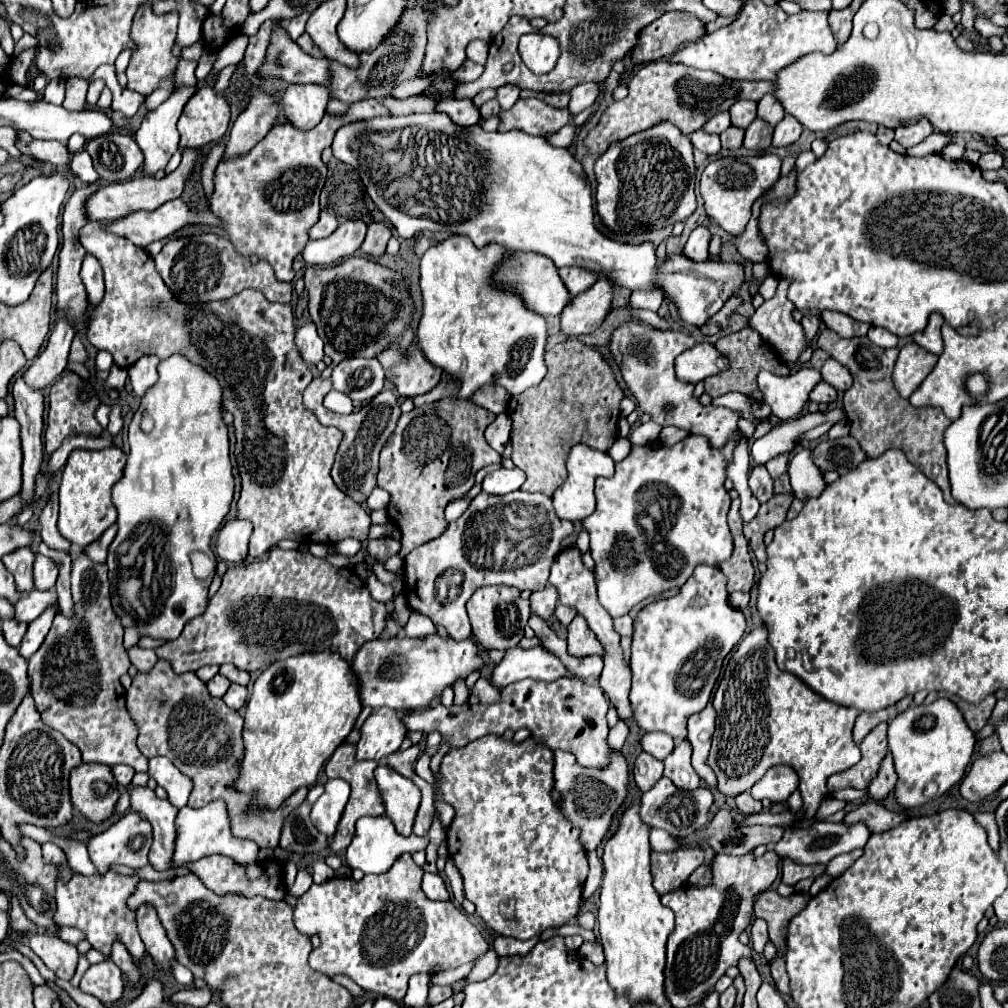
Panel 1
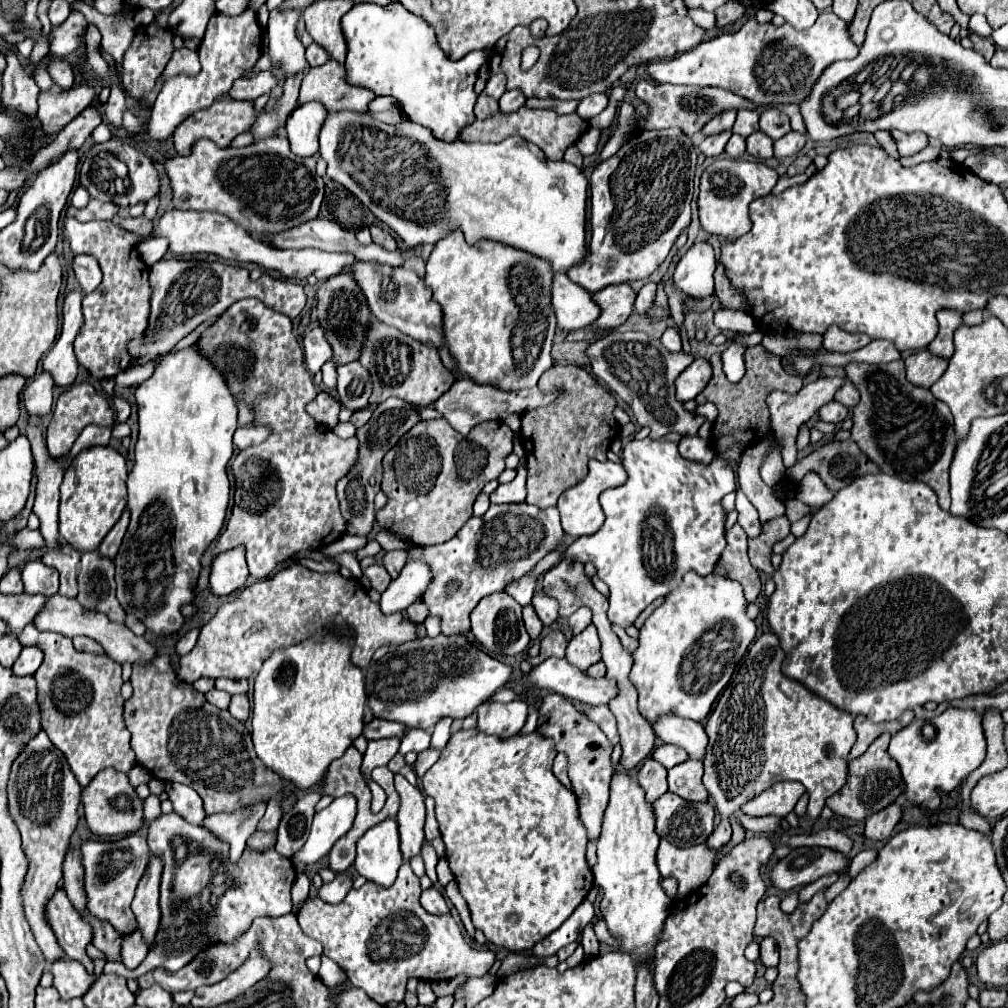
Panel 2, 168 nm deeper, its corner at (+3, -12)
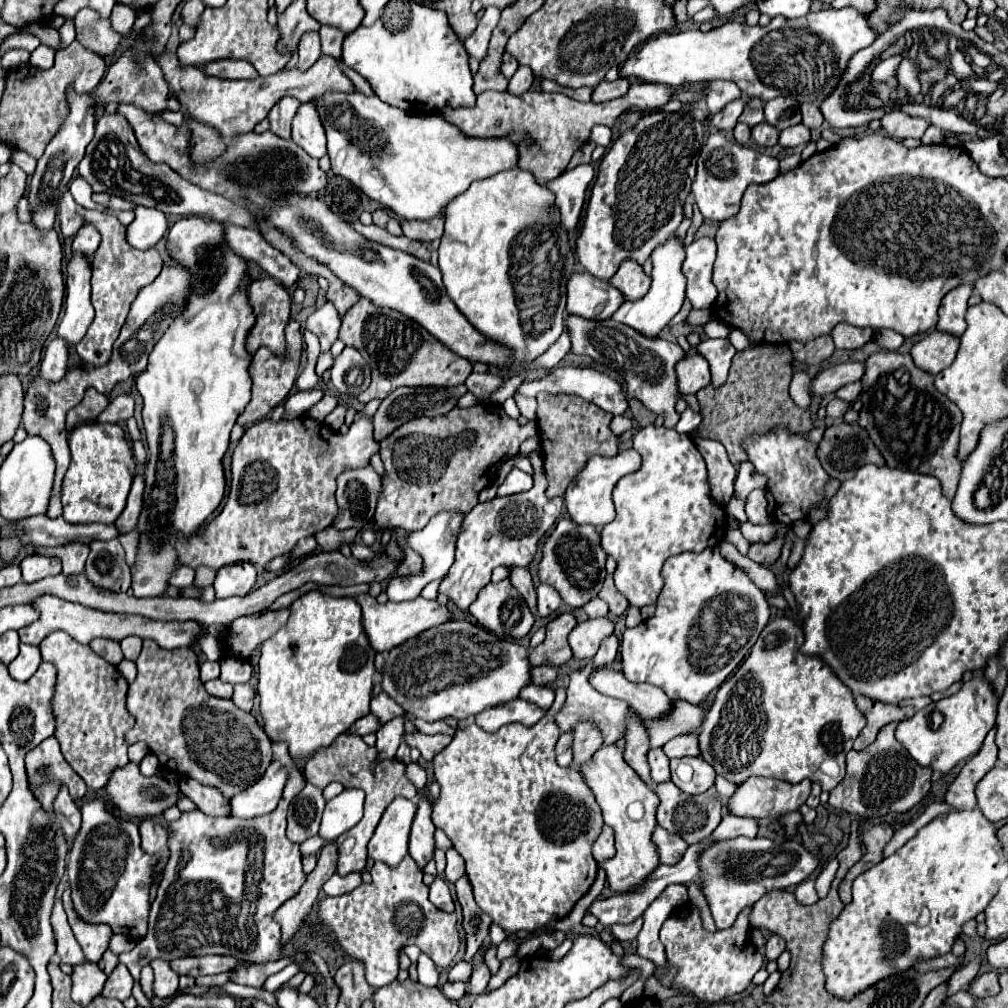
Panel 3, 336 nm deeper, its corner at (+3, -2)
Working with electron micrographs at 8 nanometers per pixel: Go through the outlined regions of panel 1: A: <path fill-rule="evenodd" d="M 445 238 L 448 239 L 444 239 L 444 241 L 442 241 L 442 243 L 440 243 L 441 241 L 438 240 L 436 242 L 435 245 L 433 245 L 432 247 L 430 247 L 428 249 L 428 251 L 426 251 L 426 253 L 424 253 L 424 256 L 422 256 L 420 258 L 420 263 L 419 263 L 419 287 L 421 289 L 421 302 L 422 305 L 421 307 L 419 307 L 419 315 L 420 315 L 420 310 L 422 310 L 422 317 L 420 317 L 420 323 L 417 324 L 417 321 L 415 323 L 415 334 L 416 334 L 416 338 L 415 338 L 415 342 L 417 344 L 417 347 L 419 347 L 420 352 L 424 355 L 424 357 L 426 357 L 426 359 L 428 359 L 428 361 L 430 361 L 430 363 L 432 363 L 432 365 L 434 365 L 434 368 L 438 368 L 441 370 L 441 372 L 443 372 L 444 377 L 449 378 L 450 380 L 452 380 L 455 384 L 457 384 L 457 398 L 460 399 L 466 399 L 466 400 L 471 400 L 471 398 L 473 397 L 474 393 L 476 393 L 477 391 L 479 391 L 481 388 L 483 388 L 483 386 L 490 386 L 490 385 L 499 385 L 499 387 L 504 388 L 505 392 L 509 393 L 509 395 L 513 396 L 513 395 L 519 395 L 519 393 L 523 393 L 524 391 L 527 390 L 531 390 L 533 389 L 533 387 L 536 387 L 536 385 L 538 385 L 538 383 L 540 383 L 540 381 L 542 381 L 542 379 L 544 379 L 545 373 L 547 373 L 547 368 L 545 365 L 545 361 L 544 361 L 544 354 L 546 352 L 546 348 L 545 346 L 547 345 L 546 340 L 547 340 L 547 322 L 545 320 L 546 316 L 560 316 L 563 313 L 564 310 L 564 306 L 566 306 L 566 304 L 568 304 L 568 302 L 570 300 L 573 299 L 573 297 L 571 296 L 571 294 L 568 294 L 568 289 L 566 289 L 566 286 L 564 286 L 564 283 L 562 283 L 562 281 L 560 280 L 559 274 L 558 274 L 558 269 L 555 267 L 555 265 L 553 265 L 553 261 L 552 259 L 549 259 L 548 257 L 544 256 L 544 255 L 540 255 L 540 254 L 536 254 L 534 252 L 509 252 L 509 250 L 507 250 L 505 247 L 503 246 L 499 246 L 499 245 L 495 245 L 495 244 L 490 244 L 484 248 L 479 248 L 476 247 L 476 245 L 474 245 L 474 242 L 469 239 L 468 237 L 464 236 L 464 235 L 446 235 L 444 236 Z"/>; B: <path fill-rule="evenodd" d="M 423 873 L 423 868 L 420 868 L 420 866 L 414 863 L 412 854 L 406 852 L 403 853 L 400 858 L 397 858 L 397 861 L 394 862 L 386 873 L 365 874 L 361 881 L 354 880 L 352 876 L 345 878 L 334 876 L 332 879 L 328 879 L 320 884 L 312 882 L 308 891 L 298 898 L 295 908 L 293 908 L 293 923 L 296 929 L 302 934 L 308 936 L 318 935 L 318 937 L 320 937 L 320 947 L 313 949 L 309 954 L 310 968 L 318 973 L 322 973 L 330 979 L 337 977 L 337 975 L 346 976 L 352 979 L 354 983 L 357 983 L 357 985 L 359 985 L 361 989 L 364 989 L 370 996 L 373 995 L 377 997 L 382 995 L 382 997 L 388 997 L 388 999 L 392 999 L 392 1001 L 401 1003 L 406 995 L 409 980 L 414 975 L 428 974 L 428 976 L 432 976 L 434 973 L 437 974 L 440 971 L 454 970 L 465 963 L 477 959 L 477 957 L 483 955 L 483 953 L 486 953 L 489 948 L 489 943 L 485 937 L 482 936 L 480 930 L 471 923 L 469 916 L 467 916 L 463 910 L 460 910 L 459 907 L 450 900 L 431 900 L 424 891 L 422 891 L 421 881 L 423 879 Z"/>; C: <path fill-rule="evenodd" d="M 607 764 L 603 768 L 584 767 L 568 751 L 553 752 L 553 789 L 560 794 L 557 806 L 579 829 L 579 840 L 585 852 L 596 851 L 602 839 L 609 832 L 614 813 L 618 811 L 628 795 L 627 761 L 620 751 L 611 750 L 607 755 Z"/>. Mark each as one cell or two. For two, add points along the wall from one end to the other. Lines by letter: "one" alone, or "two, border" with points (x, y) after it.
A: two, border (509, 253), (493, 268), (490, 281), (503, 290), (513, 292), (526, 307), (544, 318)
B: one
C: one

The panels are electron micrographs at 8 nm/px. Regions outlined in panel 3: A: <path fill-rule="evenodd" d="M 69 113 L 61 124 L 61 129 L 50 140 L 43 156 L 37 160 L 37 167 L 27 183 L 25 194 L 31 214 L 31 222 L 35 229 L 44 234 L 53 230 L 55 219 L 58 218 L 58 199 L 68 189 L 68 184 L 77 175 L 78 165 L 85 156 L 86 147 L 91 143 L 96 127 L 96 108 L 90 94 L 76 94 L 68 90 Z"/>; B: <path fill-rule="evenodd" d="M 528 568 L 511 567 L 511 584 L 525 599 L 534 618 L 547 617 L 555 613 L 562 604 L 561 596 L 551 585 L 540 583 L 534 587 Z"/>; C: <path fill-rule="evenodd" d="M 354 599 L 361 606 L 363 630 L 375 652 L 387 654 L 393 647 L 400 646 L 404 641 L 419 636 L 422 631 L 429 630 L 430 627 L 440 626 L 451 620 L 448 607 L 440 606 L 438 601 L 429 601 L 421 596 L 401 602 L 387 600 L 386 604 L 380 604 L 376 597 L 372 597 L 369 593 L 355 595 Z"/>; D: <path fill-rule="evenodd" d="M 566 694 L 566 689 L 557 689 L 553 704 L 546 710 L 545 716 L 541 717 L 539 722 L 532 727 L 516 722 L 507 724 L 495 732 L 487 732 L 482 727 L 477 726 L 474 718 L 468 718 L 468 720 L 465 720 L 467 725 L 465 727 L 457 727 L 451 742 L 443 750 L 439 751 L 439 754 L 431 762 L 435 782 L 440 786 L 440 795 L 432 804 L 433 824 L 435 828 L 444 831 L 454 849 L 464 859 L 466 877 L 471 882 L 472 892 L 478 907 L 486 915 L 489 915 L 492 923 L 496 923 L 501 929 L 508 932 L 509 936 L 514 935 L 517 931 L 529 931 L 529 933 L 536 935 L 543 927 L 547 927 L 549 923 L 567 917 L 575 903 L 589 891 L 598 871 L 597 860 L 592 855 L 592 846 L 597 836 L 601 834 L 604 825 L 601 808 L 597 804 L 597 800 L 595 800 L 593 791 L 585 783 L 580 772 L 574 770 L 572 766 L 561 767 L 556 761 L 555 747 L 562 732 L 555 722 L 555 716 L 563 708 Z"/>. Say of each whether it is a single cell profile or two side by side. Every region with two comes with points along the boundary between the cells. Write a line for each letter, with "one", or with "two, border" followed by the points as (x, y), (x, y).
A: one
B: two, border (536, 587), (535, 600), (538, 615)
C: one
D: one

